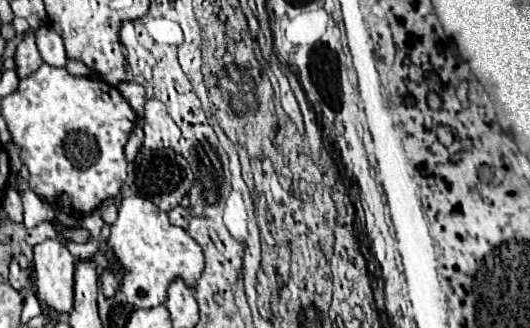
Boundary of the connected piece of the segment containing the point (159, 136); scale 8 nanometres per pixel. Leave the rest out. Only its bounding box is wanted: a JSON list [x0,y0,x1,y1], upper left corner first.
[144,99,180,154]

